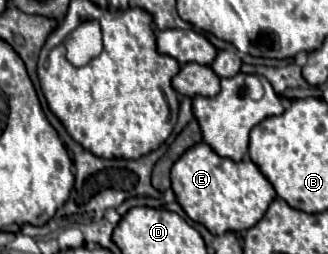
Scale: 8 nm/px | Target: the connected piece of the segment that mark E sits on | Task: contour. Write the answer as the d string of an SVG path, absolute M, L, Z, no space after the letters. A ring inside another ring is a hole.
M200 142L186 150L172 166L172 190L184 212L214 234L242 232L252 228L276 198L272 184L252 160L232 162L218 156L208 144Z

